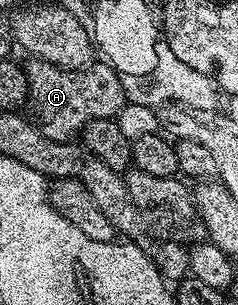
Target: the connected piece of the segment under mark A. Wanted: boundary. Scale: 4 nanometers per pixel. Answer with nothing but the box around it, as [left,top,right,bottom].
[24,60,128,142]

